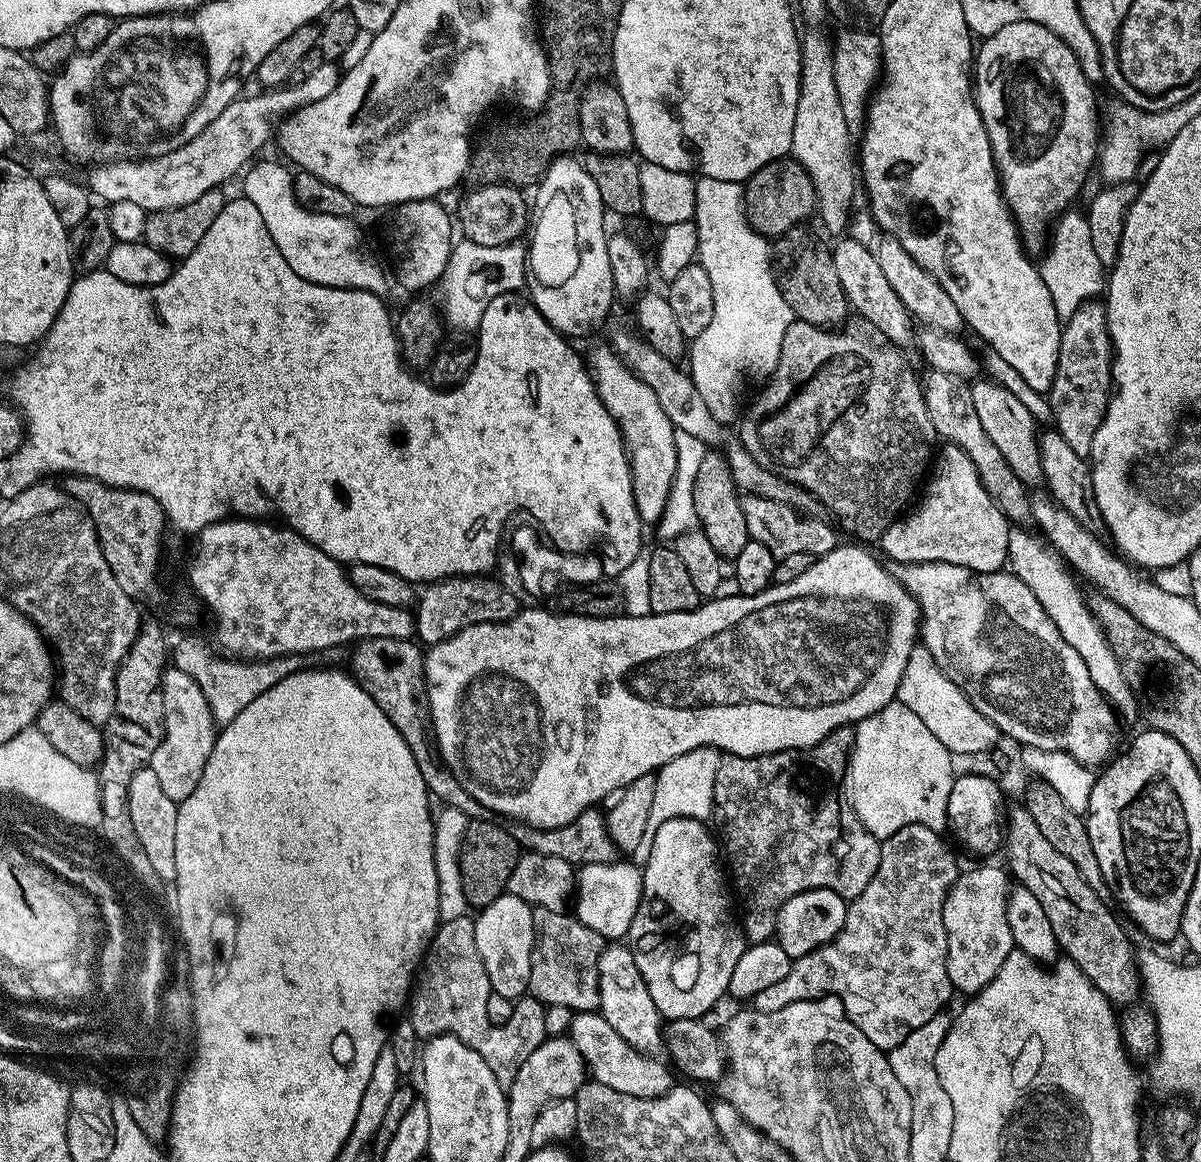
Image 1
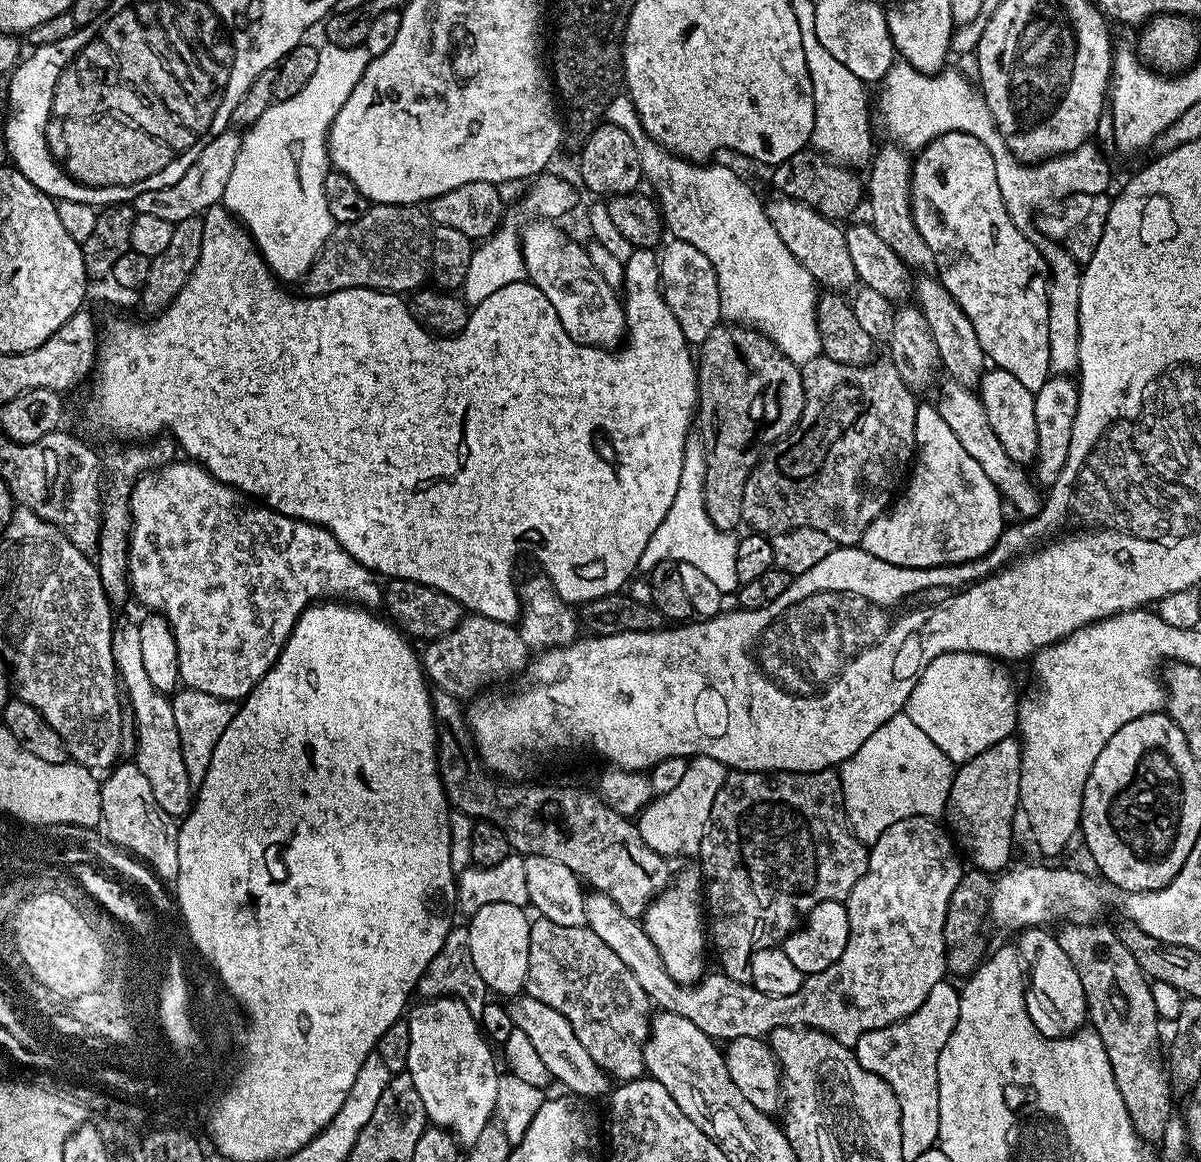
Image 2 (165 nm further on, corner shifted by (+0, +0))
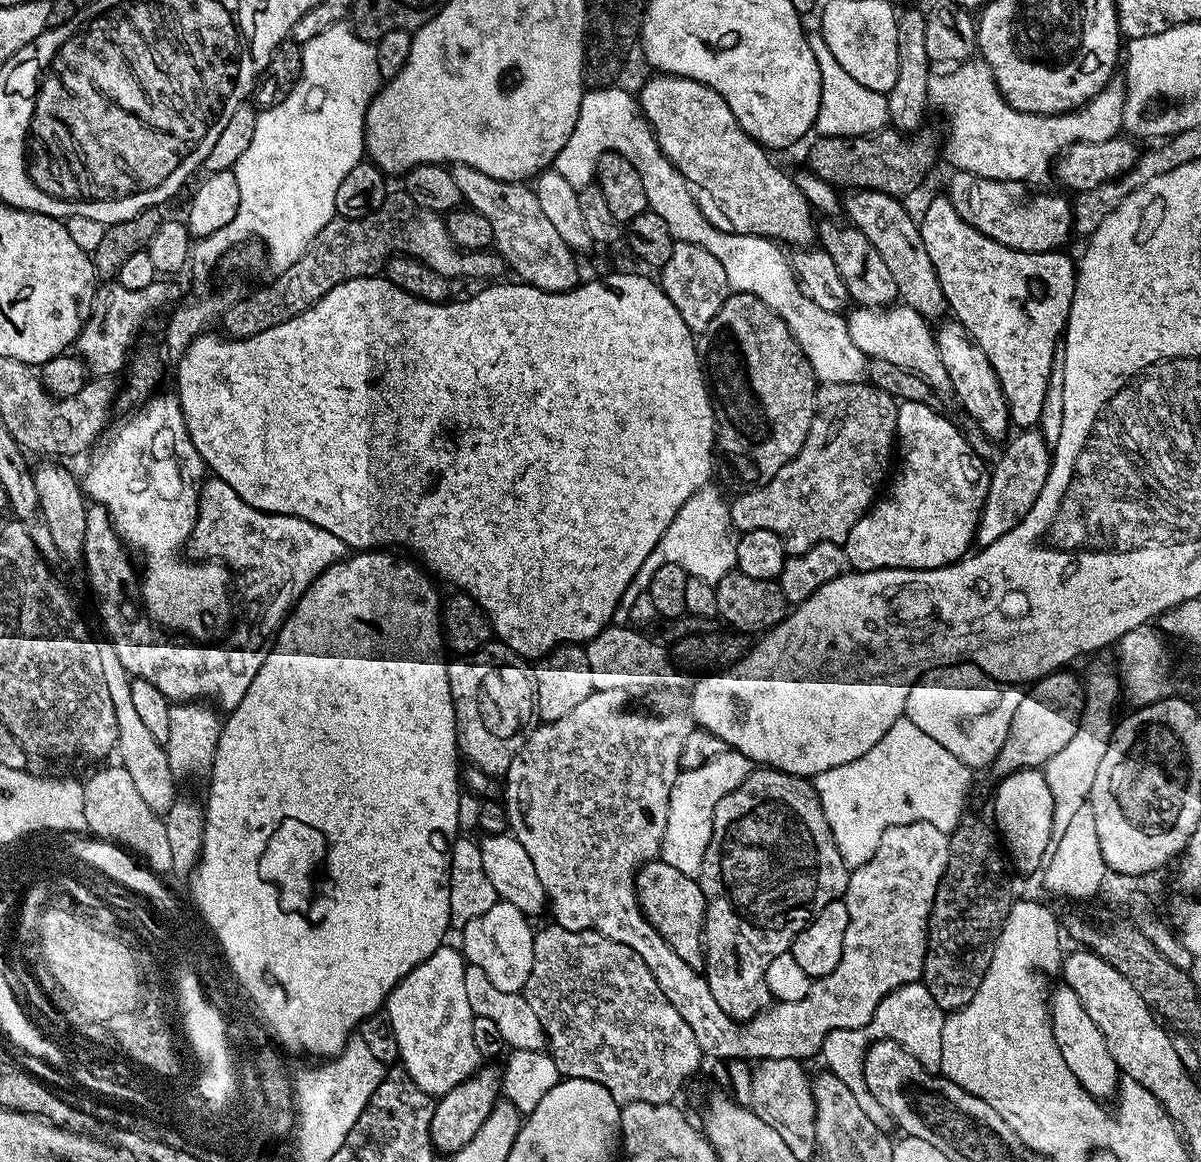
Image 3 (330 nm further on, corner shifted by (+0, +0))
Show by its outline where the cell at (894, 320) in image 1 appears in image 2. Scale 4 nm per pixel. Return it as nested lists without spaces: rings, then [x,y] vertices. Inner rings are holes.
[[[777,195],[775,199],[767,201],[768,217],[772,219],[774,230],[778,230],[778,238],[782,238],[786,250],[790,250],[790,254],[798,258],[800,265],[808,271],[821,289],[851,289],[858,279],[849,247],[846,246],[845,229],[837,221],[827,220],[825,216],[818,214],[815,208],[811,208],[803,200],[793,200],[790,196],[782,195]]]

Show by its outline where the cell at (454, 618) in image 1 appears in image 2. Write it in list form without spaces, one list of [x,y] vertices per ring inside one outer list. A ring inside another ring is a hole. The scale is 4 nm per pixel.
[[[468,614],[460,625],[445,636],[438,636],[422,652],[422,667],[425,677],[436,688],[457,698],[475,697],[492,686],[495,680],[504,680],[524,668],[530,649],[520,637],[516,624],[503,624],[494,618]]]

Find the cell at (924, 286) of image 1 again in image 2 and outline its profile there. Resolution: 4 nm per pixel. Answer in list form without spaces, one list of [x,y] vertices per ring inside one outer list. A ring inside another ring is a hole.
[[[891,142],[885,145],[885,148],[875,149],[866,172],[866,208],[868,204],[868,212],[872,215],[870,223],[879,237],[898,254],[898,258],[908,265],[909,269],[920,274],[931,273],[936,267],[936,255],[930,246],[926,246],[926,238],[922,238],[912,213],[913,161],[905,149]]]

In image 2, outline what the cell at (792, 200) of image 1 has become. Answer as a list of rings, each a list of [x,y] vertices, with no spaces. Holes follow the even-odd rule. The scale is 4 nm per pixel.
[[[805,150],[794,154],[786,162],[775,165],[771,169],[772,184],[777,189],[775,190],[779,195],[790,196],[793,200],[803,200],[805,204],[815,208],[818,214],[825,216],[827,220],[835,220],[837,222],[844,222],[844,219],[855,210],[856,207],[861,207],[862,201],[866,196],[866,184],[863,179],[860,180],[855,171],[847,166],[841,166],[834,160],[828,159],[822,152],[815,150]]]

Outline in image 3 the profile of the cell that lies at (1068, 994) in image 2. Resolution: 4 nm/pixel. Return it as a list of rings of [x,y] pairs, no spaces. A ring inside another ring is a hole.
[[[1057,983],[1050,992],[1048,1002],[1048,1018],[1052,1021],[1052,1037],[1062,1054],[1062,1062],[1070,1066],[1070,1074],[1078,1078],[1078,1082],[1092,1096],[1097,1098],[1111,1097],[1118,1087],[1122,1073],[1117,1068],[1110,1054],[1110,1046],[1106,1046],[1106,1038],[1102,1038],[1102,1030],[1086,1014],[1086,1006],[1078,1002],[1078,994],[1070,990],[1066,983]]]

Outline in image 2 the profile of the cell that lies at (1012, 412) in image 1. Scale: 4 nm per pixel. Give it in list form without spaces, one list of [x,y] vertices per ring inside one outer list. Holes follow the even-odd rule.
[[[920,274],[915,277],[914,300],[920,313],[926,318],[926,326],[930,326],[930,334],[934,334],[943,371],[948,371],[947,375],[962,386],[979,389],[980,380],[986,371],[986,357],[982,350],[982,342],[978,342],[978,334],[974,334],[974,326],[970,318],[966,318],[962,306],[954,302],[950,290],[946,290],[946,286],[942,286],[939,279],[932,274]]]

